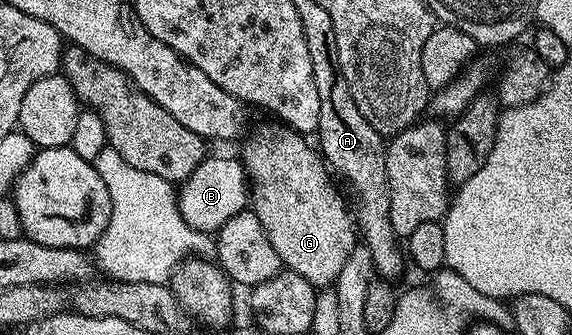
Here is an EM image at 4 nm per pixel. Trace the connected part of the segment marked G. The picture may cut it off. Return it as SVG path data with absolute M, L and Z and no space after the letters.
M291 130L286 133L287 144L274 144L267 136L255 136L243 148L243 156L241 155L241 163L247 169L247 178L250 184L249 188L249 208L250 211L257 214L257 218L261 222L261 226L265 226L265 234L269 234L269 242L273 242L273 250L277 250L277 254L281 258L283 268L288 272L296 272L301 274L301 278L305 278L305 282L309 282L316 288L330 289L335 283L335 279L341 274L341 268L345 266L345 260L349 258L349 254L357 246L357 224L347 213L347 204L343 201L341 193L335 189L335 184L331 181L332 173L329 171L328 165L325 163L322 155L314 147L311 148L306 144L304 137L300 133Z

